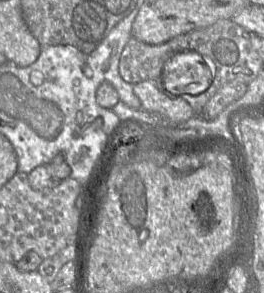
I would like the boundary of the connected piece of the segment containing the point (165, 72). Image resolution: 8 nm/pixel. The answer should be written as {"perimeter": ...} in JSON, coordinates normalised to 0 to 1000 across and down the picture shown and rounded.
{"perimeter":[[[693,174],[636,201],[614,235],[617,304],[655,324],[750,324],[773,314],[807,266],[795,212],[735,174]]]}

